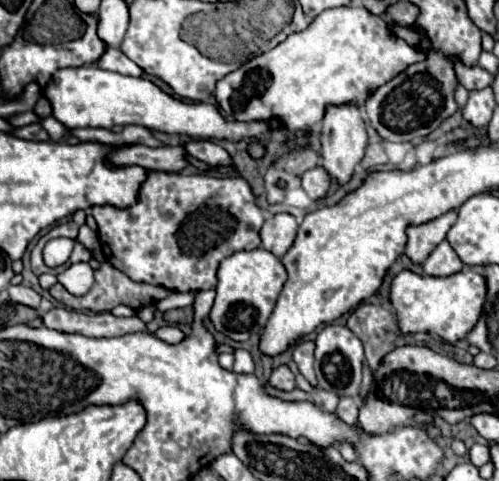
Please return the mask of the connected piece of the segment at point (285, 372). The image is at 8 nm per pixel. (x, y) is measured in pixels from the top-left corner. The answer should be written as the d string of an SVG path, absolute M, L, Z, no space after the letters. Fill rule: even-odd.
M279 365L277 369L273 369L269 381L273 387L283 389L283 391L291 391L295 387L295 377L287 365Z

